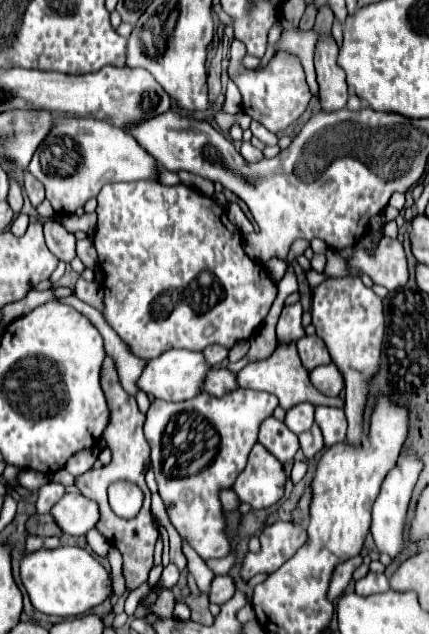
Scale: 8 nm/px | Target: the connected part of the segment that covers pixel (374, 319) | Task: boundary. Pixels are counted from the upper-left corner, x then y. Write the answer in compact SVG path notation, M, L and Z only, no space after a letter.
M328 279L314 289L312 297L312 325L316 327L316 335L326 343L334 365L340 369L346 381L346 419L348 419L348 437L352 445L362 441L362 413L368 397L368 381L378 371L380 365L380 351L382 351L382 337L384 337L384 313L382 313L382 299L368 289L360 279Z

